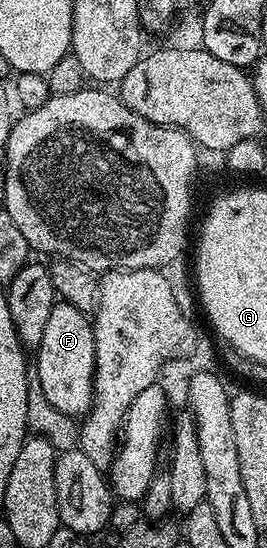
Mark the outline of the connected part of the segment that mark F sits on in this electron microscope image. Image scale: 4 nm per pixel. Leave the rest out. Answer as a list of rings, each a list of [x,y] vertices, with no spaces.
[[[58,300],[51,307],[43,339],[37,344],[37,375],[35,381],[43,389],[48,402],[58,411],[74,419],[84,418],[93,405],[93,376],[95,375],[95,339],[93,322],[84,313]]]

